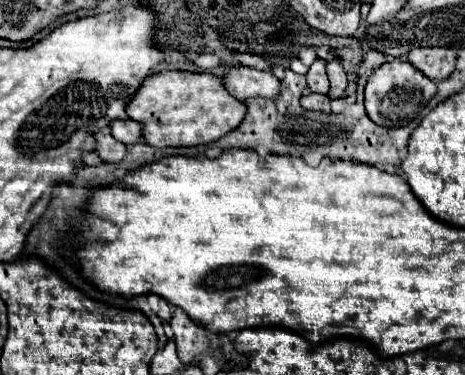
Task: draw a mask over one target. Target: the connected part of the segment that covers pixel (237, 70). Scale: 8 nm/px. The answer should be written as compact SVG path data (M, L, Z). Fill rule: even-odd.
M231 65L223 75L225 89L239 101L247 97L277 97L281 83L269 71L259 71L245 65Z

